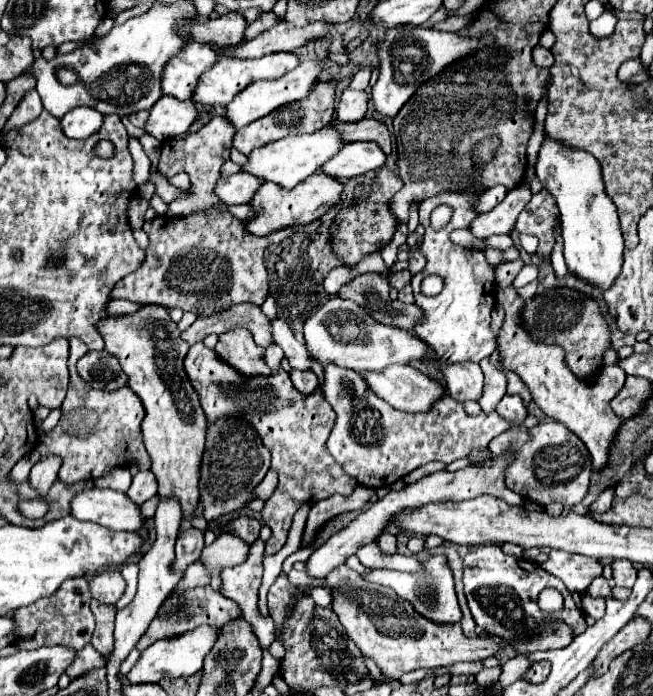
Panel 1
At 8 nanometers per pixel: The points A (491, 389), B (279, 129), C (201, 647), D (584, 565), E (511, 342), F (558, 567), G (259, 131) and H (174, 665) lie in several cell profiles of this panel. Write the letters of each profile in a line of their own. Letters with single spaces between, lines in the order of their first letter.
A
B G
C H
D F
E

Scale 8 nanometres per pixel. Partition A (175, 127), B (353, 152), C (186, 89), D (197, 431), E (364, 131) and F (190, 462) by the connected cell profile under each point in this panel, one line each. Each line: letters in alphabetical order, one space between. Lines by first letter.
A
B
C
D F
E

